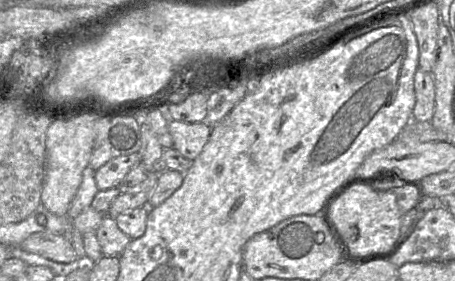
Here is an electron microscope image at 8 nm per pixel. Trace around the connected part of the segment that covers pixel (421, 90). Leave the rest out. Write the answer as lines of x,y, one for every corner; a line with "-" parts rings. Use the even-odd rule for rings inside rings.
418,67
414,75
416,103
413,109
413,120
431,122
435,112
435,86
431,72

